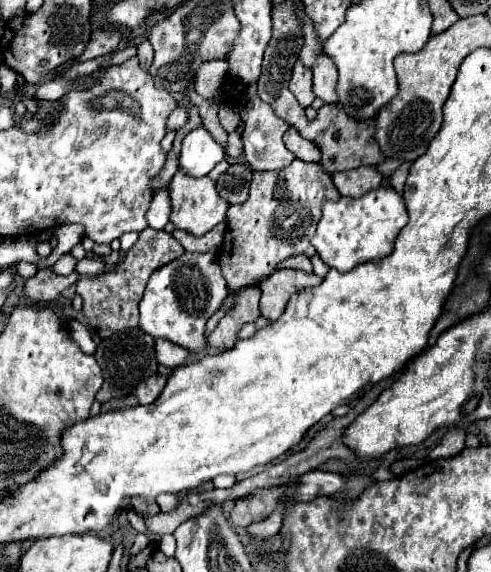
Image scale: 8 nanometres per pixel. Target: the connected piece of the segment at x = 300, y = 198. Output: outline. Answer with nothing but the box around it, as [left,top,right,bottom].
[219,160,339,290]

